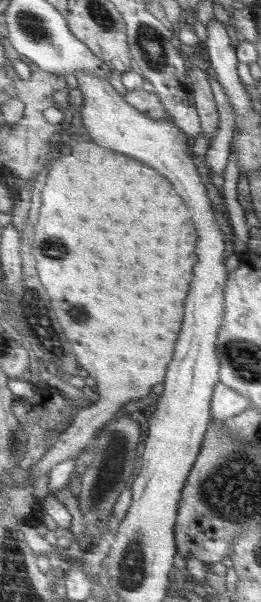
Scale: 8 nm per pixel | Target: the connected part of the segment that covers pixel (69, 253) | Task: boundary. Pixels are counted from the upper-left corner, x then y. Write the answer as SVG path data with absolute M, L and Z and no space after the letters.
M82 143L82 145L74 147L68 157L62 157L52 165L52 169L48 171L44 191L42 191L42 207L40 207L40 213L38 213L38 225L36 225L36 235L34 235L33 241L36 269L38 269L42 285L46 287L46 293L50 295L50 303L54 307L54 313L56 313L56 317L58 317L64 333L66 333L66 339L70 341L70 345L74 349L74 355L76 355L78 363L84 367L84 371L88 371L90 375L96 377L95 381L98 381L97 393L100 398L91 406L78 410L71 424L58 436L58 441L52 445L50 451L45 451L44 457L29 468L29 477L34 482L41 475L49 473L58 463L78 457L80 452L87 449L89 444L93 442L99 430L113 417L114 413L127 402L146 398L156 384L165 382L165 375L169 370L168 363L172 361L172 355L174 355L176 337L178 337L178 331L182 327L184 301L186 301L186 295L188 295L192 269L198 263L198 257L194 253L196 233L194 233L194 223L190 219L190 209L180 199L180 195L174 191L170 181L164 175L160 175L158 171L154 171L152 167L148 167L148 165L144 165L144 163L140 163L140 161L128 157L128 155L114 153L114 151L108 151L108 149L100 149L100 151L104 153L102 161L98 161L98 147L92 145L92 143Z

